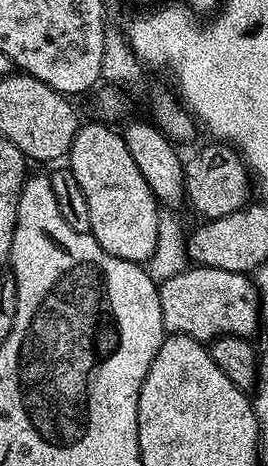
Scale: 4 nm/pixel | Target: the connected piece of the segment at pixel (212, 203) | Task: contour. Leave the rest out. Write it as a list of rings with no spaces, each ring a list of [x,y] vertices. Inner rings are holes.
[[[209,142],[199,147],[192,159],[185,161],[186,200],[206,220],[227,216],[251,199],[252,176],[237,148],[226,142]]]

